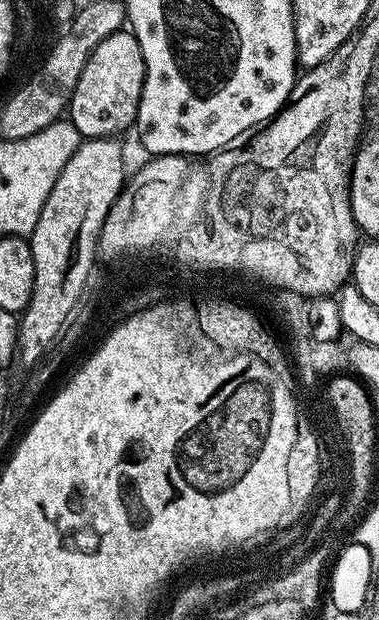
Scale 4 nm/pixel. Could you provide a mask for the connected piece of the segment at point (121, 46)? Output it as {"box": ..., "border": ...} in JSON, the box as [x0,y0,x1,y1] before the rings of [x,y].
{"box":[68,29,145,140],"border":[[[123,29],[104,37],[104,41],[92,49],[84,65],[84,73],[80,73],[80,81],[76,81],[76,89],[70,98],[68,121],[76,125],[83,140],[121,136],[121,131],[135,126],[145,76],[144,53],[140,53],[133,31]]]}

